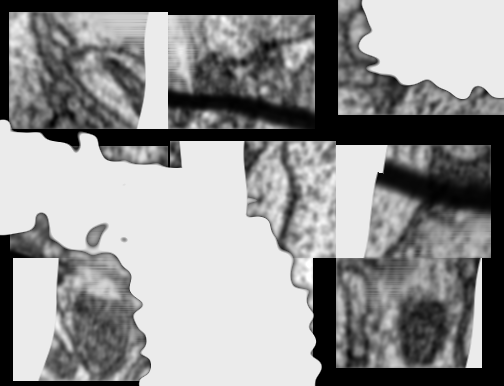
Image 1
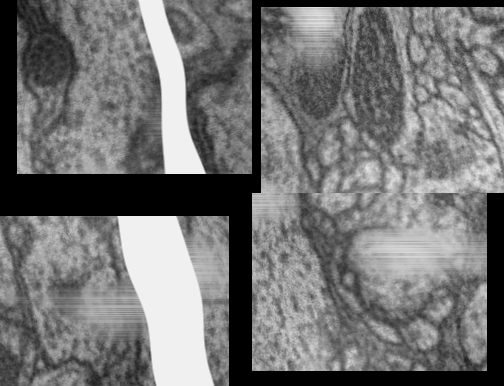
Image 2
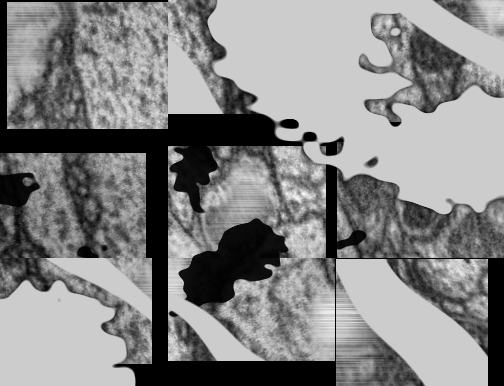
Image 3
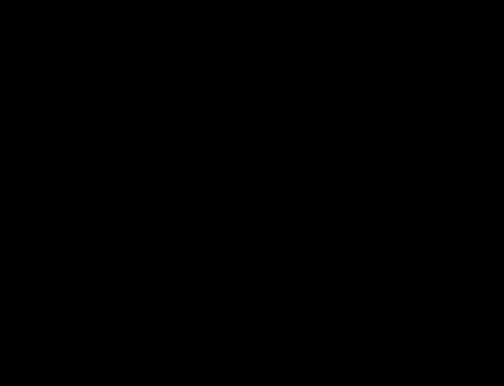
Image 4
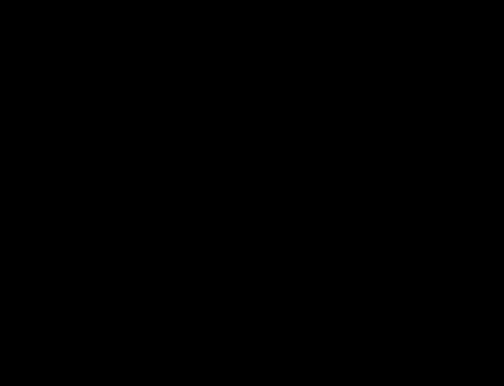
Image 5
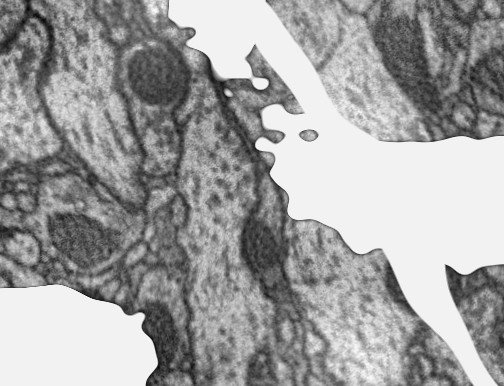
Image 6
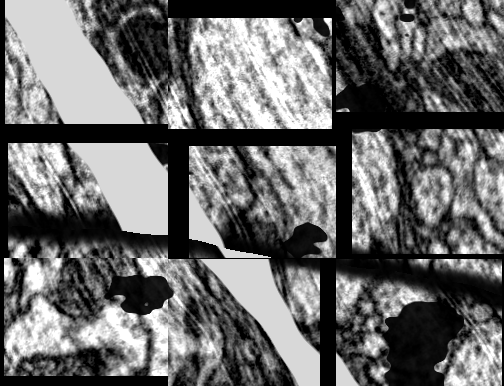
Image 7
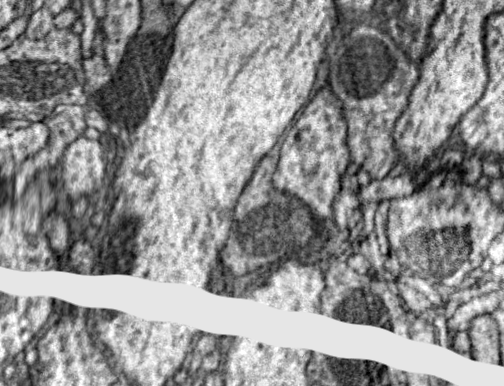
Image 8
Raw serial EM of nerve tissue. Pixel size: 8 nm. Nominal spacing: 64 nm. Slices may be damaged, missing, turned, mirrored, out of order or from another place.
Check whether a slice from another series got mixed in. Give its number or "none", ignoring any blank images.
none

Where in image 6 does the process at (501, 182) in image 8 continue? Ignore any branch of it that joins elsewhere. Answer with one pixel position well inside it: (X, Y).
(26, 200)

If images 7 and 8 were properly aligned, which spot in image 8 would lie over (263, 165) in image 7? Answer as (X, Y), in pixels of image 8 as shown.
(259, 151)

